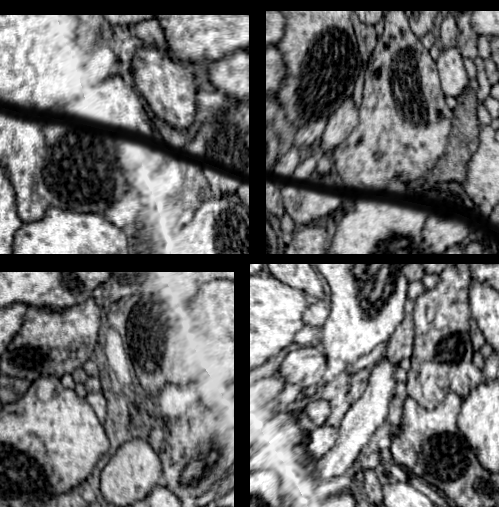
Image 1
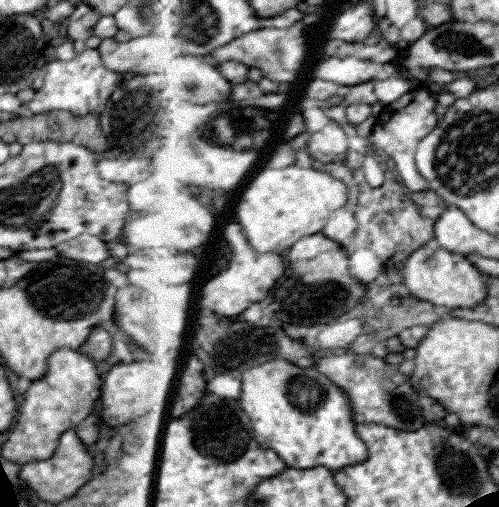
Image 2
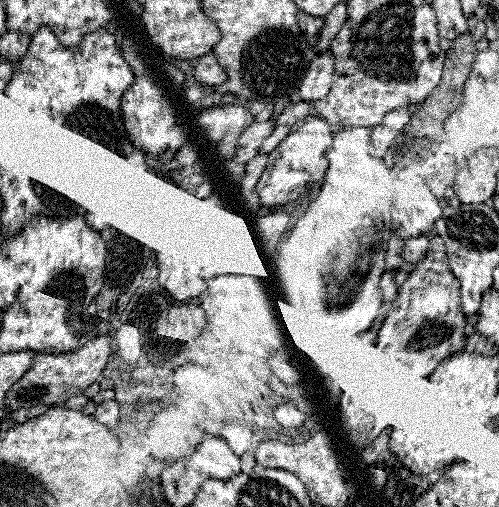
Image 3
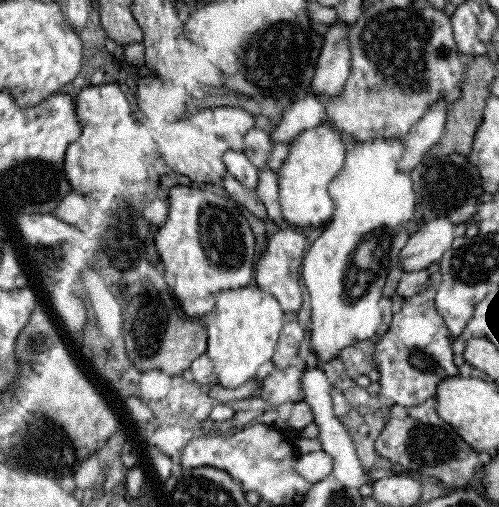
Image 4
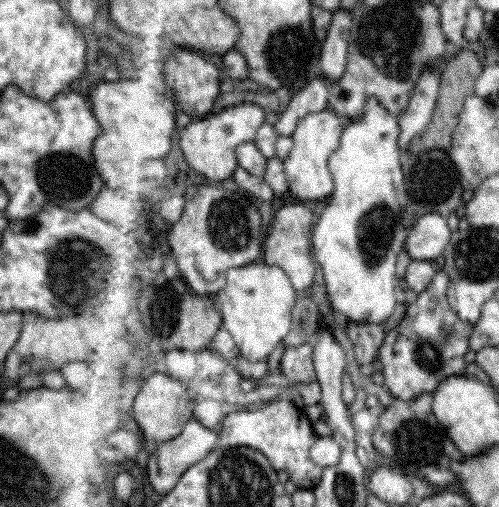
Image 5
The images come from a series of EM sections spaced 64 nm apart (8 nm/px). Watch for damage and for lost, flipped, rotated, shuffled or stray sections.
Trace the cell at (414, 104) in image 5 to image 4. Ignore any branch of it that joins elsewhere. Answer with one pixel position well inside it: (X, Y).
(425, 134)

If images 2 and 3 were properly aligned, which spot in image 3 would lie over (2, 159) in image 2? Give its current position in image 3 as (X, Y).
(441, 32)

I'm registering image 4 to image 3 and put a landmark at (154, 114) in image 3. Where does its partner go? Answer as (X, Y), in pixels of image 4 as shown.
(100, 157)

